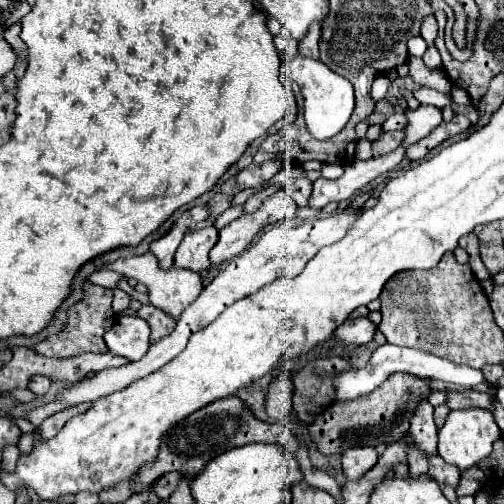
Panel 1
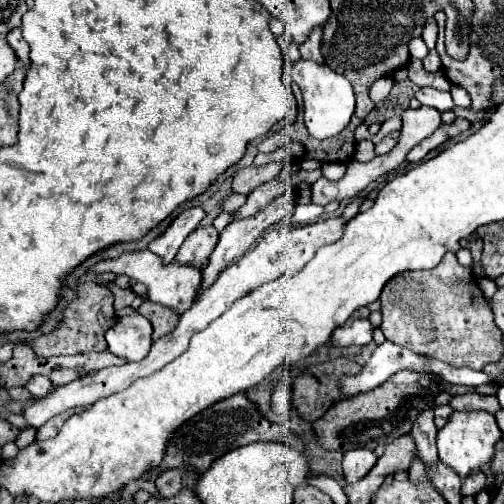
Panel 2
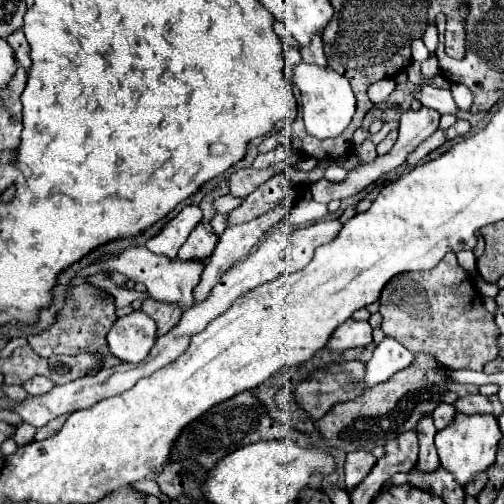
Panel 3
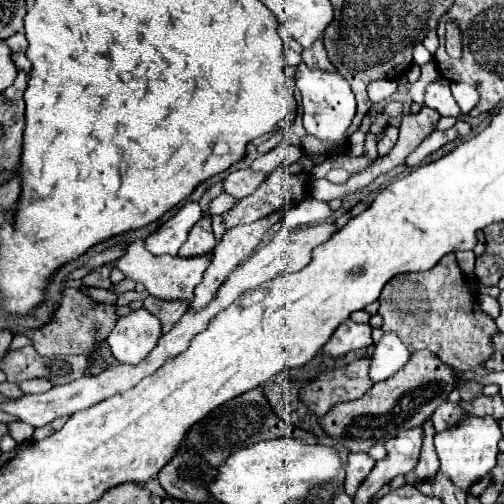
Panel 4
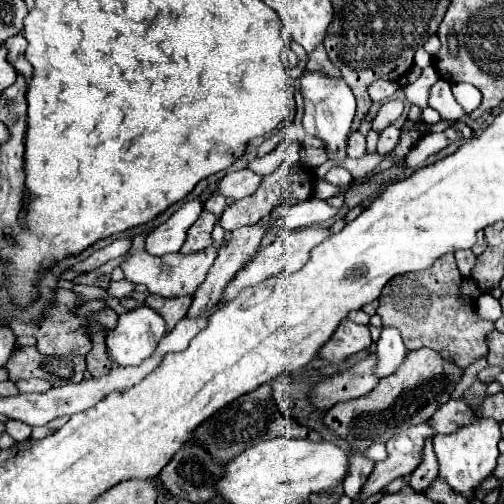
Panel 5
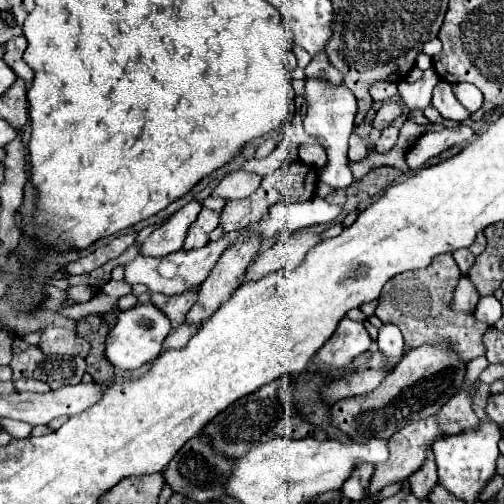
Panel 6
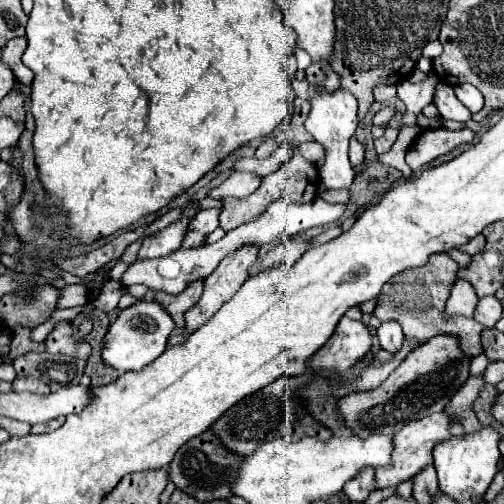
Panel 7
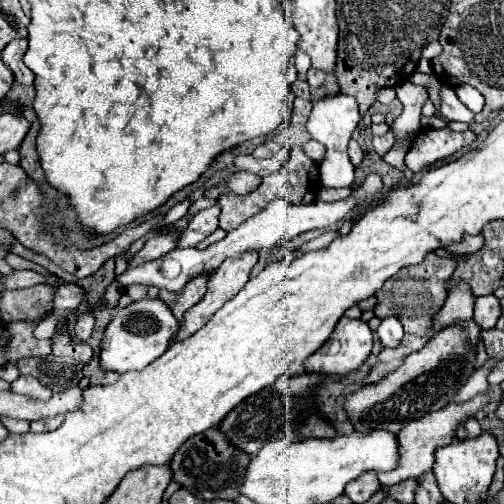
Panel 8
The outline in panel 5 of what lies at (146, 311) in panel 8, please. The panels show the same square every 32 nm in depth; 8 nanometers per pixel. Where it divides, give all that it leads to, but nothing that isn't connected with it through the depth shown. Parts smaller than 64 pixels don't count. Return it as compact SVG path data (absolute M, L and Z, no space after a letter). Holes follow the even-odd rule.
M140 306L118 318L118 326L108 332L106 344L116 364L138 366L142 360L152 356L164 334L164 318L148 306Z

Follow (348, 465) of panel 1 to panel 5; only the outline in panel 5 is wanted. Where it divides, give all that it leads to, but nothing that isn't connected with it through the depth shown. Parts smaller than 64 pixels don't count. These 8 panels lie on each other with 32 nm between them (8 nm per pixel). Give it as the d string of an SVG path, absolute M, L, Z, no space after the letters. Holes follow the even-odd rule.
M352 456L352 464L348 468L348 476L344 478L344 494L350 496L352 500L356 500L360 488L368 480L372 468L374 468L374 464L366 456Z

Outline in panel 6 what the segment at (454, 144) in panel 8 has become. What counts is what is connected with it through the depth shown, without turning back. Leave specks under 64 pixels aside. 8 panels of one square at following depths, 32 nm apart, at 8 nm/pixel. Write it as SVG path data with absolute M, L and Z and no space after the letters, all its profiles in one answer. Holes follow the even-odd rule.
M458 124L456 128L446 128L442 132L426 132L406 152L406 164L410 166L410 170L418 170L428 158L438 156L454 144L464 144L472 136L474 132L466 124Z

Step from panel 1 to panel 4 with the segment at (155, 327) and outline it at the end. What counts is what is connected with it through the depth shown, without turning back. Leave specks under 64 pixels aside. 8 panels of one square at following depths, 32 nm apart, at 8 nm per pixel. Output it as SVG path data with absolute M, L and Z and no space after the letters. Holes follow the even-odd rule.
M148 296L144 300L144 308L160 320L160 324L164 328L162 334L166 334L182 318L182 314L188 310L188 304L186 302L166 302L166 300L158 300L154 296Z

